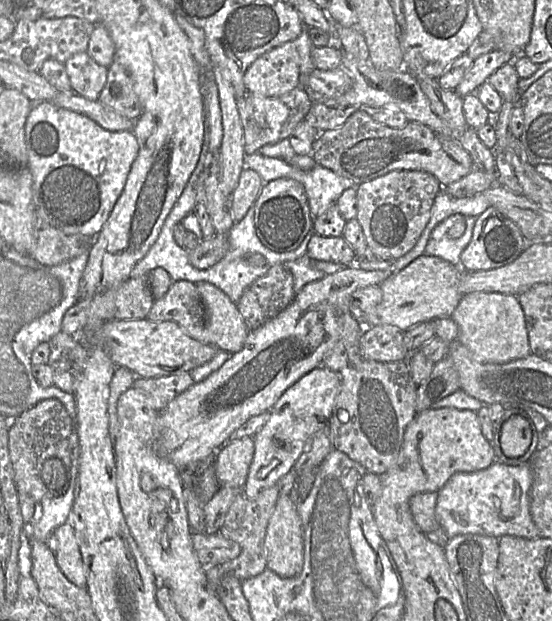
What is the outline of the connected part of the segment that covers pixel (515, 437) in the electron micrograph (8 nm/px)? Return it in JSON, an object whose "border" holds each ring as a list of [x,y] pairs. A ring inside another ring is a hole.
{"border":[[[513,415],[501,426],[499,442],[501,450],[508,458],[519,458],[528,450],[532,431],[526,418]]]}

